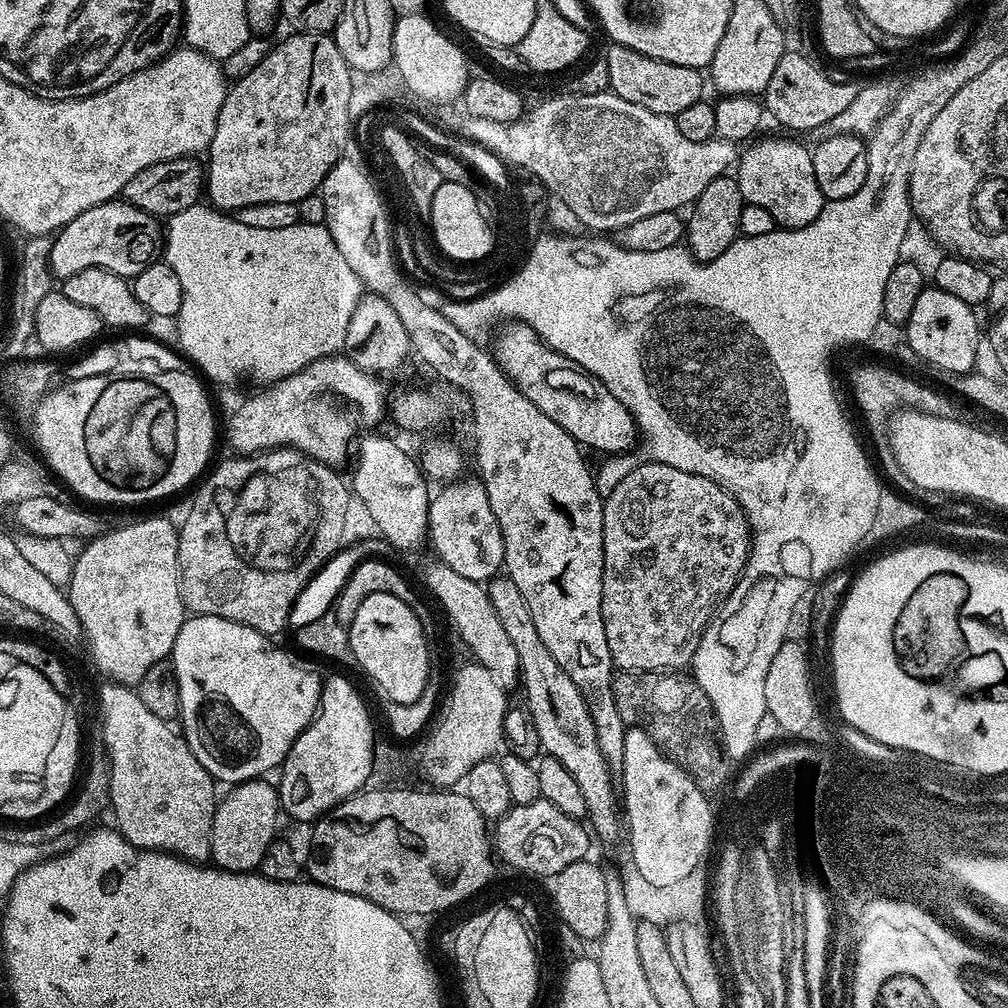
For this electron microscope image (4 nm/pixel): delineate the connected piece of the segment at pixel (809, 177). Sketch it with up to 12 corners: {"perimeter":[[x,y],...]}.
{"perimeter":[[776,136],[743,149],[745,204],[781,229],[814,222],[826,201],[811,151]]}

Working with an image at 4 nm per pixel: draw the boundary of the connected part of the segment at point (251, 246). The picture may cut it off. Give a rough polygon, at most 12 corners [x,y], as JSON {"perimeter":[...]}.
{"perimeter":[[167,217],[179,351],[224,384],[335,356],[362,295],[324,224]]}

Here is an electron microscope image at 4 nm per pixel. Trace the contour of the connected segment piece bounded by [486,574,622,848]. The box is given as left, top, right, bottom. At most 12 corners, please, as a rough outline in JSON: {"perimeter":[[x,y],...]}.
{"perimeter":[[487,581],[520,663],[541,749],[578,782],[595,839],[622,812],[590,710],[538,634],[522,590]]}

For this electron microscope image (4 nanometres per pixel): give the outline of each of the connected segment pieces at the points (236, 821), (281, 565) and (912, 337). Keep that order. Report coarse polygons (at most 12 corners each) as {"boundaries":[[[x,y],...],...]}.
{"boundaries":[[[277,787],[228,790],[211,823],[211,861],[259,869],[276,838]],[[236,454],[178,528],[197,616],[269,638],[345,543],[350,488]],[[926,286],[903,325],[922,360],[971,373],[977,309]]]}

